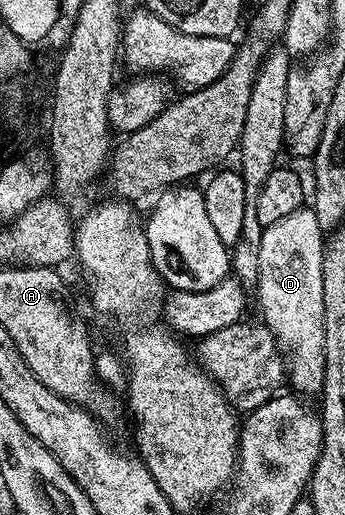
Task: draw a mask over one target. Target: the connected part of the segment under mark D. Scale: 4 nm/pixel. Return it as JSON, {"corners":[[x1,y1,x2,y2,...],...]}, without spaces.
{"corners":[[306,206,295,210,295,214,287,214,287,218,279,218,279,222,271,222,271,226,261,229,261,241,259,242,259,278,255,285,257,291,257,304,261,307,260,319,265,327,271,329,273,337,277,343,287,353,287,380,291,385,292,391,297,394,305,392,320,393,323,382,325,381,325,355,323,354,323,338,325,337,325,327,323,326,323,258,325,257,326,233,319,226,319,218,313,213,312,207]]}

